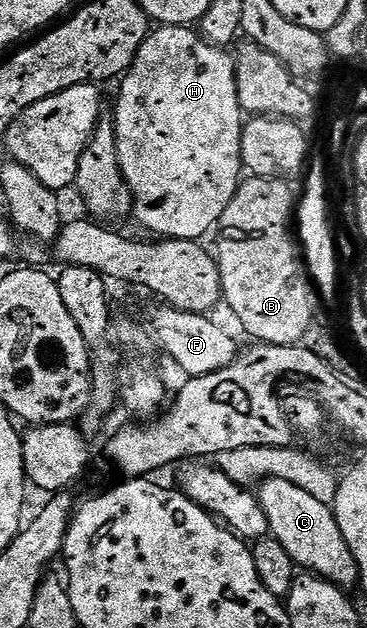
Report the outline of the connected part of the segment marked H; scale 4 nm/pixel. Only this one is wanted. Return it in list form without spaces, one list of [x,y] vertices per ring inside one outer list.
[[[160,26],[149,31],[147,38],[142,42],[138,54],[134,58],[132,67],[124,73],[120,84],[120,97],[116,100],[116,116],[114,127],[116,129],[116,145],[118,146],[118,162],[128,183],[128,190],[132,194],[131,211],[136,212],[136,220],[144,228],[156,232],[157,237],[169,240],[194,240],[199,241],[208,231],[219,225],[226,206],[234,198],[242,183],[242,161],[240,159],[240,133],[242,131],[242,113],[238,102],[236,89],[236,61],[228,56],[223,47],[210,44],[199,31],[188,26]]]

